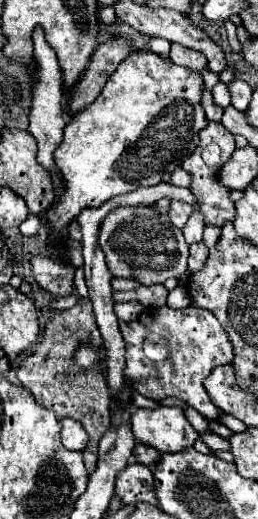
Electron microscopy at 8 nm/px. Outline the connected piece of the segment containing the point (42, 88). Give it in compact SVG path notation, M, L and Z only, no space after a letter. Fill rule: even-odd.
M37 27L33 33L33 45L35 45L35 63L37 63L37 81L35 81L35 91L33 91L33 105L31 105L31 115L29 115L29 133L37 139L37 163L45 167L47 171L57 175L53 151L59 147L63 141L63 129L65 129L65 119L63 119L63 77L61 69L57 65L57 55L55 51L47 45L43 37L43 29Z

